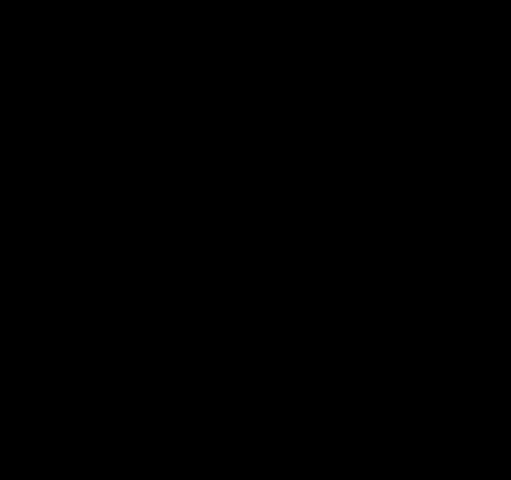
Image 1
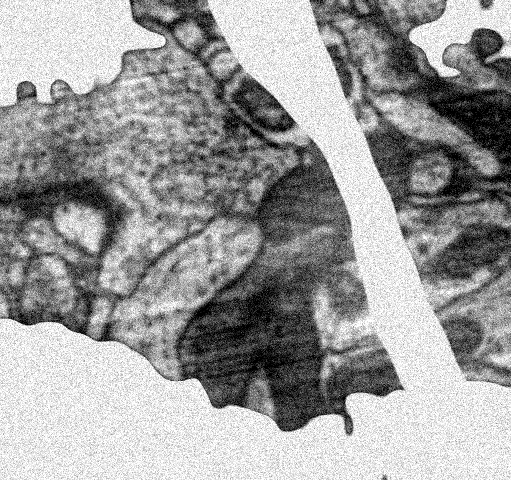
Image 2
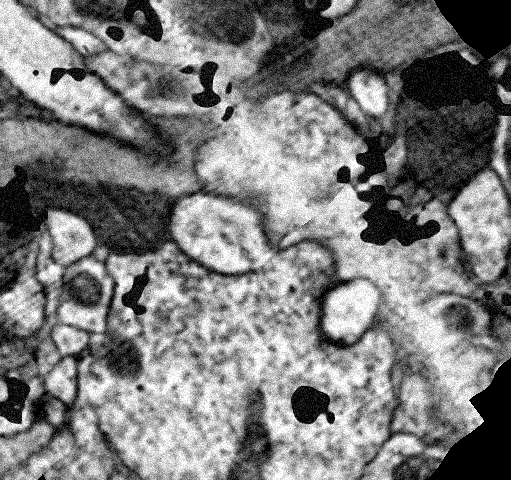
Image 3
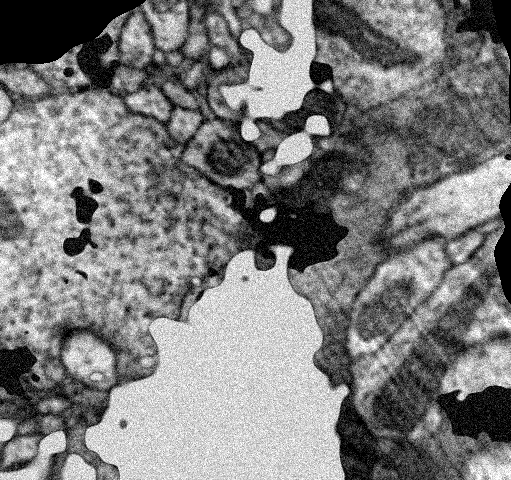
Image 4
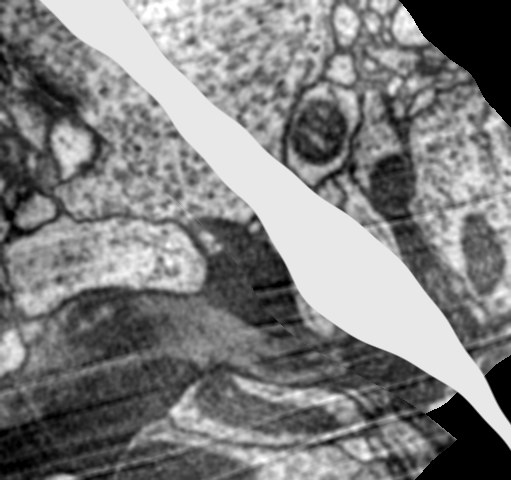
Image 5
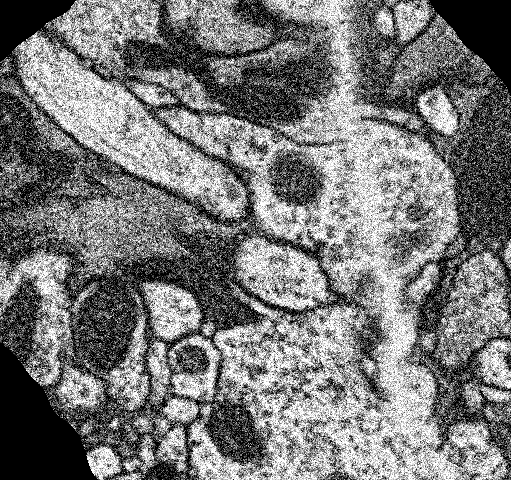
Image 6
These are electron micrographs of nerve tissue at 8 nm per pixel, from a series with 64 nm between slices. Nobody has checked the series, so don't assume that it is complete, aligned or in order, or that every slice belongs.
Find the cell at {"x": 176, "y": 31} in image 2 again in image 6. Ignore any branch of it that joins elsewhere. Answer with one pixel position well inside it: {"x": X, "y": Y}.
{"x": 173, "y": 453}

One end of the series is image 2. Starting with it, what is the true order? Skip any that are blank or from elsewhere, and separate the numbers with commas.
2, 5, 4, 3, 6

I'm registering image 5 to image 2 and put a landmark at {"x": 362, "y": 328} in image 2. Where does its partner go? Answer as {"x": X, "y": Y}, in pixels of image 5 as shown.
{"x": 207, "y": 426}

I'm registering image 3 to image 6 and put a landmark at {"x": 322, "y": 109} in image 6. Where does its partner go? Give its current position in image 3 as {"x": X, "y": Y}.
{"x": 244, "y": 53}

